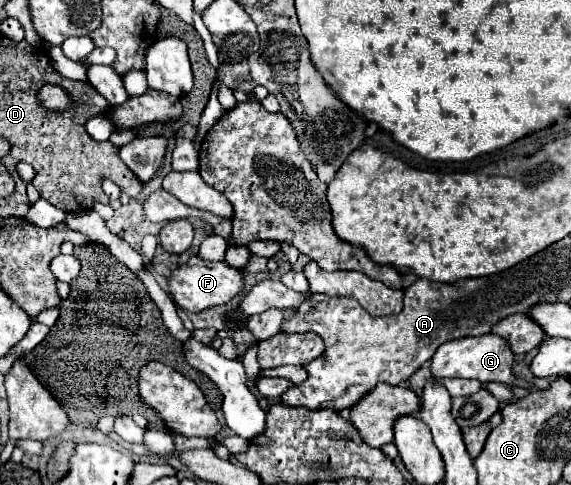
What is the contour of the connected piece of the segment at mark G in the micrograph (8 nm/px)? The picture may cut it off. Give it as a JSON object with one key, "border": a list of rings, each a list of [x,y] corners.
{"border":[[[484,334],[478,338],[458,338],[452,342],[444,342],[436,354],[432,356],[432,376],[434,378],[474,378],[482,384],[486,382],[506,382],[514,384],[512,376],[512,364],[514,354],[508,346],[508,342],[502,336],[496,334]]]}

